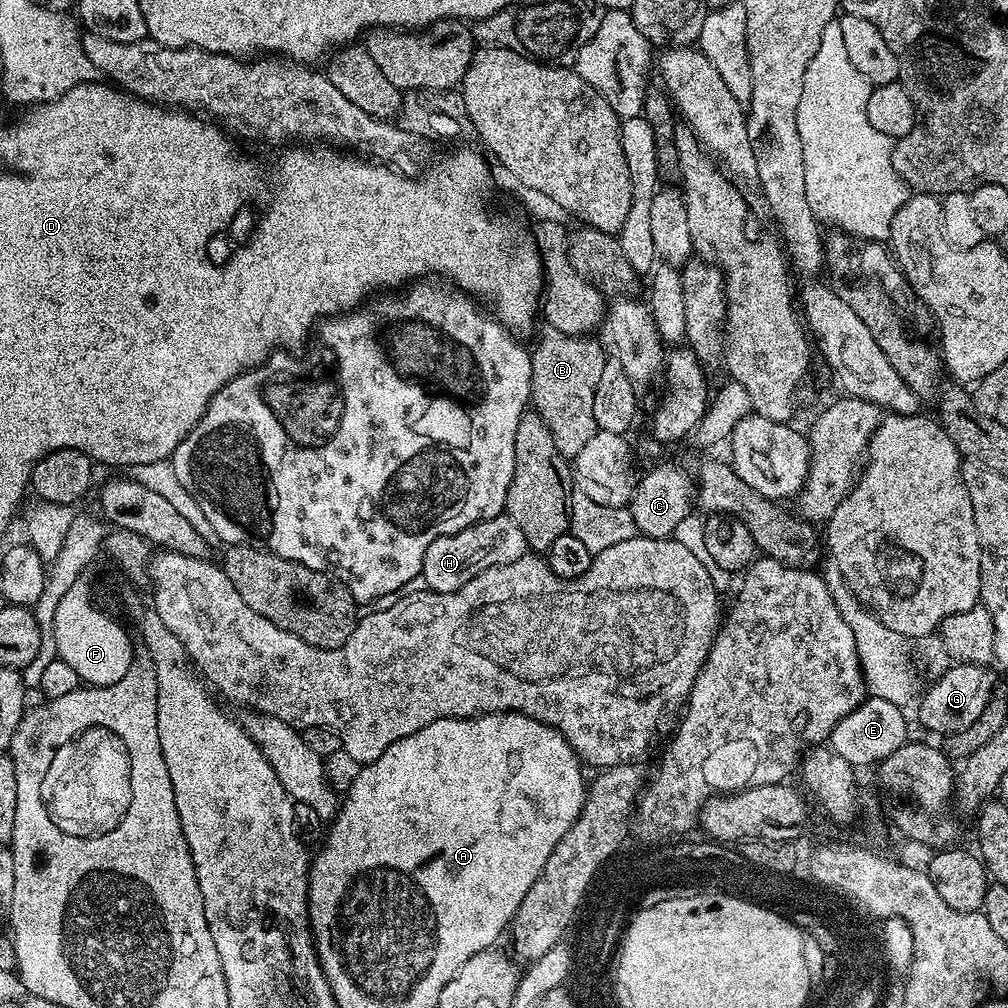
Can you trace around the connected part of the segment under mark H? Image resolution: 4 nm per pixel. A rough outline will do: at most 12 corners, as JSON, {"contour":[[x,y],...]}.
{"contour":[[506,514],[434,538],[422,580],[456,592],[529,551]]}

